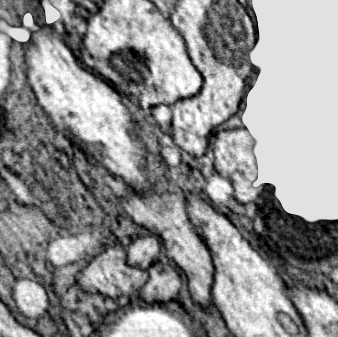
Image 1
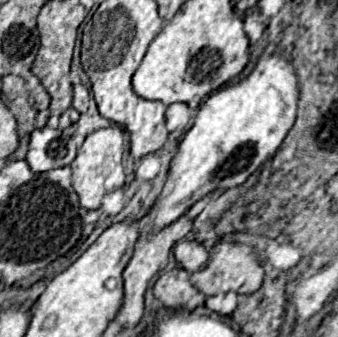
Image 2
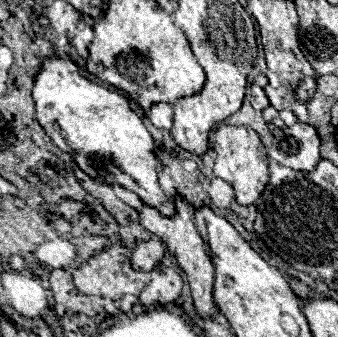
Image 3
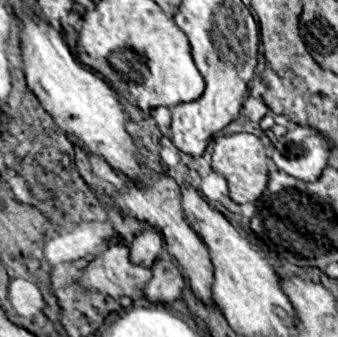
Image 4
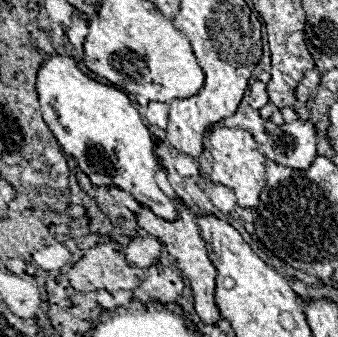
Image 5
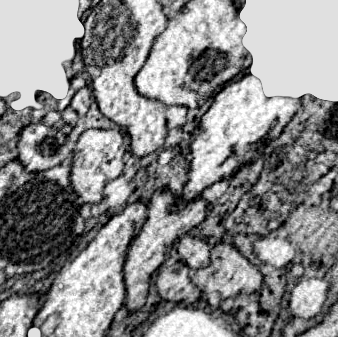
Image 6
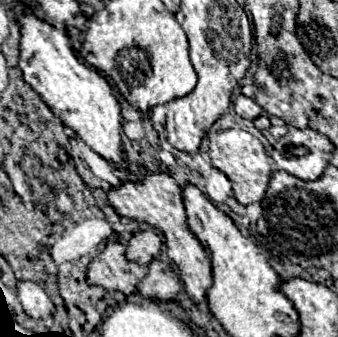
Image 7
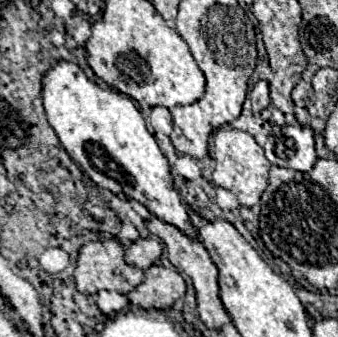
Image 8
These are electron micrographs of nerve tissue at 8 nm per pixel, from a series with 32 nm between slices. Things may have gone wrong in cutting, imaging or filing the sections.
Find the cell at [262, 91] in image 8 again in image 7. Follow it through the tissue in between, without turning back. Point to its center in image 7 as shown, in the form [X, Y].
[246, 107]

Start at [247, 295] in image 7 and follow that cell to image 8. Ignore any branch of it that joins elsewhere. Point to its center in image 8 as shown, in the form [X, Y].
[268, 314]

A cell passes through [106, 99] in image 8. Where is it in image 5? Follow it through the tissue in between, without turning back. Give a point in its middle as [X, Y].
[111, 140]

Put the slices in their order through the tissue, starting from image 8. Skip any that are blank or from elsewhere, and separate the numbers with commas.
8, 2, 5, 3, 6, 1, 4, 7

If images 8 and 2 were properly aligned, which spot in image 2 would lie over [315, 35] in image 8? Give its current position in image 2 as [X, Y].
[23, 42]

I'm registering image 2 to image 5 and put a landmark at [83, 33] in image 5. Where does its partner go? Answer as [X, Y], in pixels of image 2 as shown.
[247, 28]

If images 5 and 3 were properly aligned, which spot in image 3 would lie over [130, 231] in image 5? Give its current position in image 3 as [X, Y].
[137, 234]

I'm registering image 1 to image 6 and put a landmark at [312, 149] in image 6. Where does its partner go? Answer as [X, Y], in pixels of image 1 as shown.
[25, 149]

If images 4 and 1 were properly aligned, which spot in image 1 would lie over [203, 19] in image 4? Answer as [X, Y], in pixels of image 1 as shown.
[197, 17]

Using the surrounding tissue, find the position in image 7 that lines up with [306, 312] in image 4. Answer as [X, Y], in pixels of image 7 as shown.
[313, 318]

